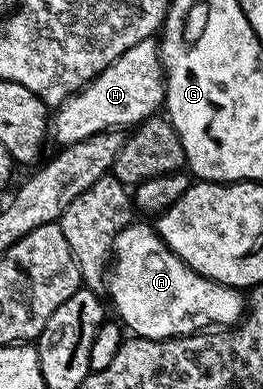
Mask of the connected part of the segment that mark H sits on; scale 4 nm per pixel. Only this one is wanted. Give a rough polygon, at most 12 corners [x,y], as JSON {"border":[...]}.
{"border":[[153,38],[57,104],[62,145],[133,128],[163,106]]}

